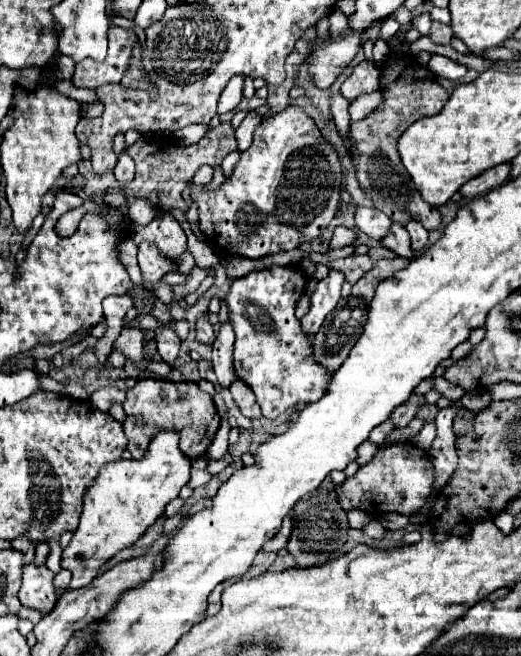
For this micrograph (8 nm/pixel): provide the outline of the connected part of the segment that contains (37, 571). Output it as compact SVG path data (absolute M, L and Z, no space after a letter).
M35 564L23 566L23 586L19 590L21 604L39 610L41 614L49 614L57 602L53 578L55 574L45 566L35 566Z

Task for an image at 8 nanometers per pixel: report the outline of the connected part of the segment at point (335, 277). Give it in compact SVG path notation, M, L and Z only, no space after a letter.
M331 270L329 276L315 286L315 292L311 298L311 308L301 318L301 326L307 336L315 336L319 332L325 316L337 306L337 302L341 298L343 282L345 282L345 276L337 270Z

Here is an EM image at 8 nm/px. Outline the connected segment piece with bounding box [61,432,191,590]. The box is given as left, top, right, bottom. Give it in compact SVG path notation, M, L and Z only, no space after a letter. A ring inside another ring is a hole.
M159 432L143 460L113 462L99 470L95 482L83 494L83 512L77 532L61 554L61 566L73 574L71 590L87 586L99 568L119 550L129 548L135 540L163 514L165 506L179 496L179 490L189 482L191 460L179 450L177 432Z

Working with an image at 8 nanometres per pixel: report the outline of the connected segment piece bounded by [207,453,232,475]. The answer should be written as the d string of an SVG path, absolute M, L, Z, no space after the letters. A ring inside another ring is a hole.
M227 453L223 458L215 460L208 458L207 470L212 475L221 473L224 469L231 464L232 456Z

